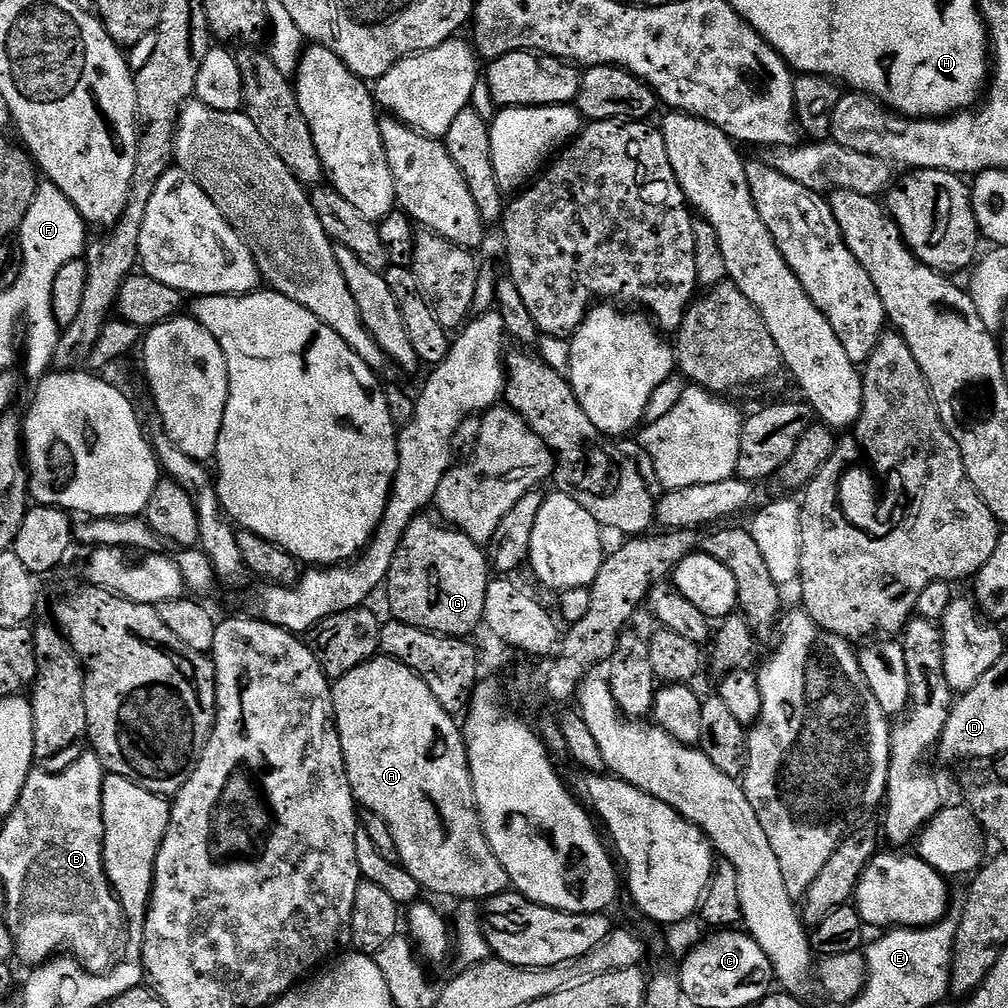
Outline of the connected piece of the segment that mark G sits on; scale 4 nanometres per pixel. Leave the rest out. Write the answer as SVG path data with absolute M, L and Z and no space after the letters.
M421 514L414 522L410 522L410 530L406 530L398 546L398 554L394 554L394 562L390 562L386 589L388 588L388 608L392 611L391 619L439 636L471 637L471 632L484 624L486 592L490 581L488 572L490 573L490 560L481 545L457 528L436 518L431 520L428 514Z

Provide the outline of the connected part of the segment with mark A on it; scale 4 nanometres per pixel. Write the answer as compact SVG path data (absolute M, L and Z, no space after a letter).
M380 654L362 666L350 670L350 674L346 674L342 679L335 681L332 684L332 701L336 715L336 729L342 746L342 758L346 766L348 781L352 787L352 797L356 799L357 805L361 809L378 814L378 818L382 818L382 822L386 822L386 826L390 826L390 834L394 834L394 842L398 846L400 864L420 883L421 889L425 893L433 892L436 896L453 896L453 901L456 902L461 900L487 902L491 896L509 891L508 875L498 862L498 858L486 838L484 827L480 821L480 812L476 808L472 771L468 765L466 737L461 725L438 702L438 698L434 698L431 683L414 670L410 670L402 662L390 660L387 656Z

